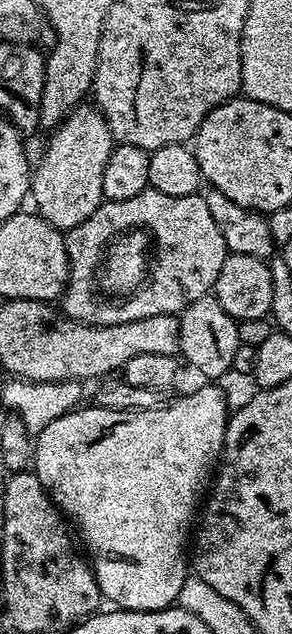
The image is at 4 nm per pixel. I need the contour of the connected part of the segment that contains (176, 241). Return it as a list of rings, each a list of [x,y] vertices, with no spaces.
[[[146,188],[143,192],[139,192],[139,196],[131,196],[131,200],[102,201],[101,206],[95,208],[95,212],[91,212],[91,216],[87,216],[87,220],[83,220],[83,224],[75,224],[75,228],[64,231],[67,260],[69,261],[69,279],[65,281],[65,291],[61,293],[59,299],[59,310],[66,318],[72,322],[81,322],[84,326],[114,326],[155,316],[149,312],[159,310],[157,302],[153,304],[153,300],[157,300],[157,292],[149,294],[139,288],[128,296],[114,298],[102,296],[99,293],[99,271],[105,257],[105,251],[108,250],[109,243],[113,239],[118,238],[121,234],[126,234],[129,230],[147,231],[152,245],[155,247],[151,254],[151,265],[143,284],[151,284],[150,278],[197,280],[197,295],[199,297],[208,295],[216,287],[219,280],[219,268],[223,268],[223,260],[227,256],[227,251],[223,235],[220,234],[219,227],[211,216],[211,208],[207,208],[205,197],[200,193],[191,196],[163,196],[163,192]]]

